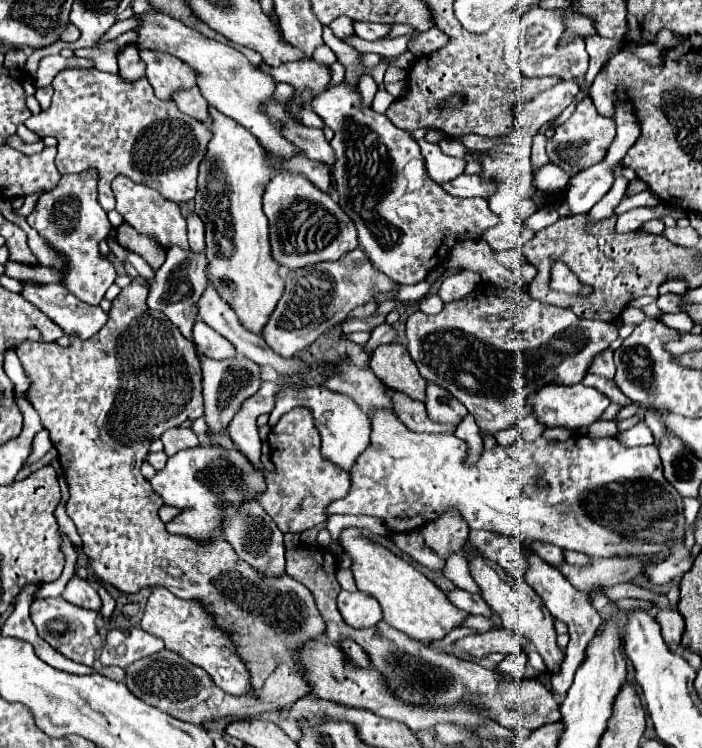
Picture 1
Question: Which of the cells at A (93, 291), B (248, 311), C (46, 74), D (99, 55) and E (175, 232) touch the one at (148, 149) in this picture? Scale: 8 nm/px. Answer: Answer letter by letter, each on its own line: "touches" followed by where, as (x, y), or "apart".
A: touches (97, 184)
B: touches (201, 163)
C: touches (69, 68)
D: touches (105, 71)
E: touches (141, 184)

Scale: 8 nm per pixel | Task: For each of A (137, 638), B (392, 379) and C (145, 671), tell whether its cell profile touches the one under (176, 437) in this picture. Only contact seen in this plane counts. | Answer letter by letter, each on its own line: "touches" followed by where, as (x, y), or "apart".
A: apart
B: apart
C: touches (169, 429)

